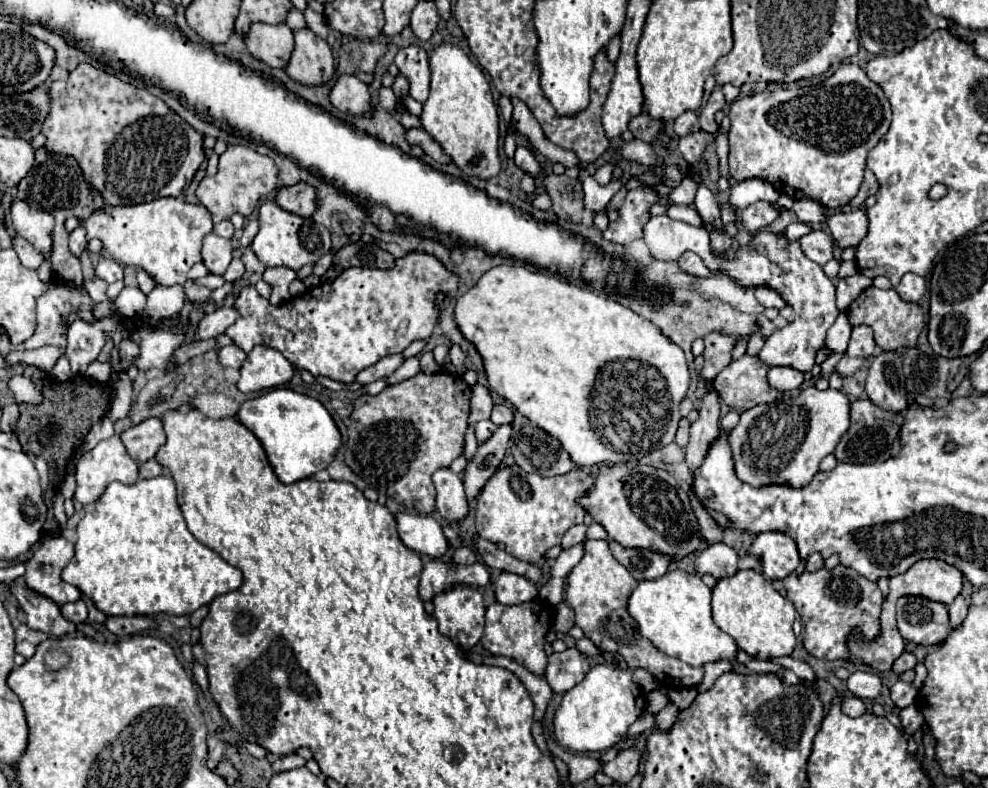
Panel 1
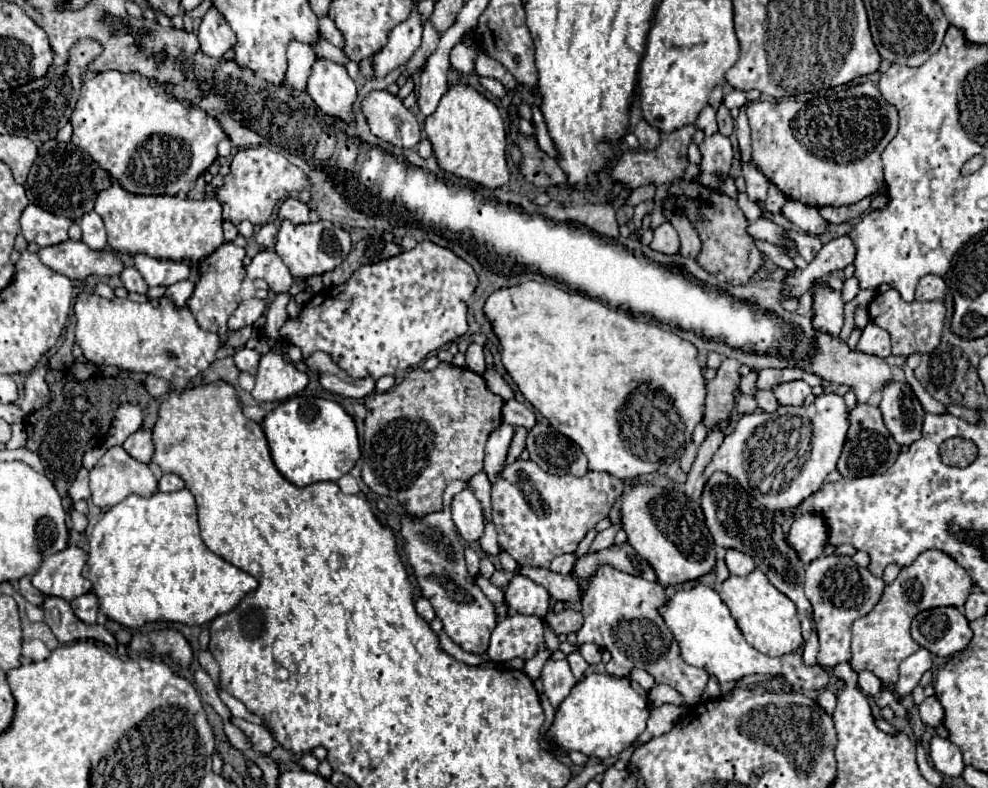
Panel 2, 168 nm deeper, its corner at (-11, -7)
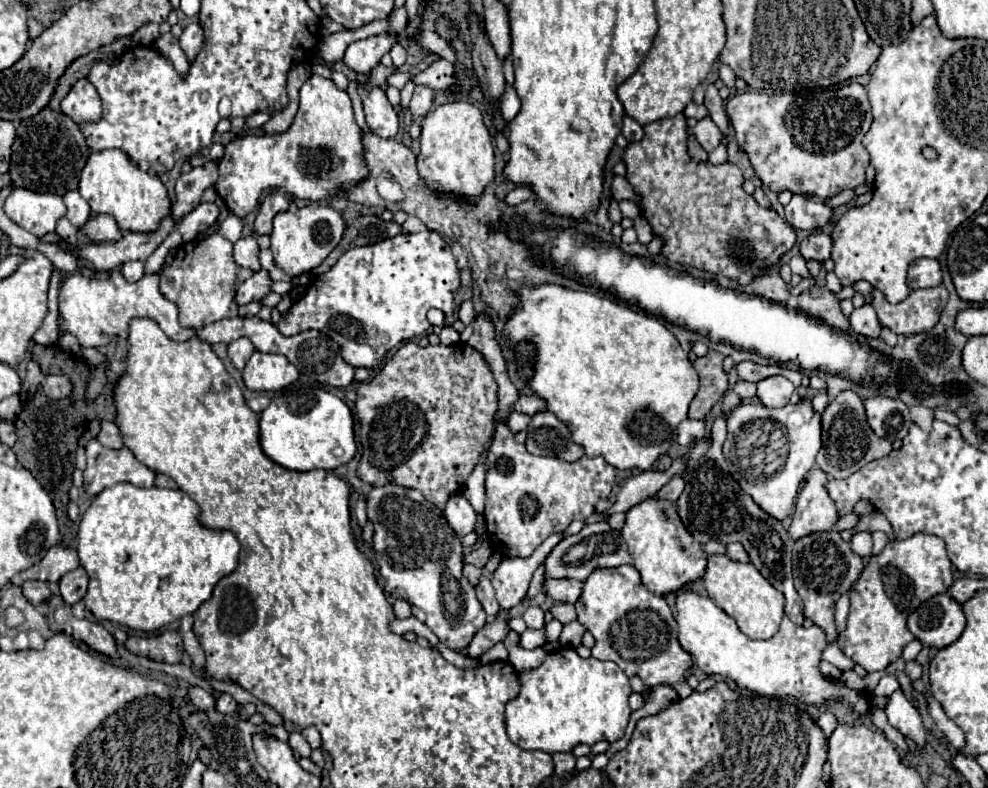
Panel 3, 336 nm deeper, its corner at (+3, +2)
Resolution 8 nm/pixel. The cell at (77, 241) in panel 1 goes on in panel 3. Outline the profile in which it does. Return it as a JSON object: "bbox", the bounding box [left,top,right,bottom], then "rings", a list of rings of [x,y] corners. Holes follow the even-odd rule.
{"bbox":[64,190,90,228],"rings":[[[78,190],[66,192],[66,194],[64,194],[64,204],[66,204],[66,208],[68,208],[66,218],[68,218],[76,228],[82,226],[82,224],[88,220],[88,216],[90,216],[90,206],[88,206],[88,202],[78,194]]]}

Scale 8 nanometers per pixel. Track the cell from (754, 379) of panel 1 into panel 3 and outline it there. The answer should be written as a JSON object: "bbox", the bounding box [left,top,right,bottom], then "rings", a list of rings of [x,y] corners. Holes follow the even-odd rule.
{"bbox":[732,380,756,400],"rings":[[[738,380],[738,382],[734,384],[732,390],[744,400],[744,398],[752,398],[752,396],[756,394],[756,384],[752,384],[752,382],[744,382],[744,380]]]}

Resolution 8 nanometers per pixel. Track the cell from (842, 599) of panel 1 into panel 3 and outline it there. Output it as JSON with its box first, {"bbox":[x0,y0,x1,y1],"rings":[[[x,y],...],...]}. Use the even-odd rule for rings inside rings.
{"bbox":[792,530,864,642],"rings":[[[836,530],[812,532],[794,542],[792,550],[792,568],[794,568],[794,586],[804,600],[804,616],[810,618],[816,626],[824,628],[828,642],[836,638],[834,626],[834,604],[860,576],[864,562],[858,554],[852,552],[850,542],[844,542]]]}

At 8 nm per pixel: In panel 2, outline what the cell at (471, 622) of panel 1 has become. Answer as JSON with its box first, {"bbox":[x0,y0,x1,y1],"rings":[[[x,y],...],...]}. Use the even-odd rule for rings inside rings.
{"bbox":[402,503,496,655],"rings":[[[450,503],[446,511],[426,515],[422,519],[402,519],[402,535],[406,539],[404,551],[416,573],[422,595],[426,595],[436,611],[436,617],[444,623],[448,637],[468,653],[484,655],[488,649],[490,635],[496,627],[496,611],[488,597],[474,583],[474,577],[466,571],[464,543],[460,541],[456,527],[450,517]]]}

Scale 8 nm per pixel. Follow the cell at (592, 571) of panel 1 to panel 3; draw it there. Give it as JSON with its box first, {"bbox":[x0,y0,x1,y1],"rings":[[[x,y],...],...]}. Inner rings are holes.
{"bbox":[576,566,692,698],"rings":[[[634,566],[600,568],[584,582],[584,592],[576,602],[578,620],[596,638],[592,656],[616,662],[628,676],[638,676],[646,686],[674,686],[680,698],[692,694],[684,682],[684,672],[692,668],[692,656],[678,642],[678,624],[666,600],[648,592]]]}

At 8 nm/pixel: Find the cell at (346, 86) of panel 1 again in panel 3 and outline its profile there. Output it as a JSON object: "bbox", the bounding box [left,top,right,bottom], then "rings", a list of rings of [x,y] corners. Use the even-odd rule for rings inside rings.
{"bbox":[364,88,398,138],"rings":[[[372,88],[364,100],[366,122],[380,138],[392,138],[398,132],[398,114],[388,102],[382,88]]]}

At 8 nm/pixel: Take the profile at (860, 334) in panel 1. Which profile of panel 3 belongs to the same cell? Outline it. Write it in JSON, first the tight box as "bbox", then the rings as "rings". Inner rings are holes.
{"bbox":[850,304,882,338],"rings":[[[864,304],[862,308],[858,308],[850,314],[850,326],[856,334],[862,334],[866,338],[878,338],[880,328],[882,328],[878,322],[878,316],[876,316],[876,310],[870,304]]]}

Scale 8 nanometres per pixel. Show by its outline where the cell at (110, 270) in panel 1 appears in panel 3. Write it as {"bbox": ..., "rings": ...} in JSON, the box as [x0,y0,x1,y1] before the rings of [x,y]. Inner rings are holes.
{"bbox":[122,262,144,282],"rings":[[[126,262],[122,266],[122,274],[128,282],[136,282],[144,276],[144,262]]]}

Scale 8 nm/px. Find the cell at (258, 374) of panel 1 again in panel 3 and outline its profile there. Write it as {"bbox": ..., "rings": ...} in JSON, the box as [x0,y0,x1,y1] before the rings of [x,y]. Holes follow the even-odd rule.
{"bbox":[242,352,300,390],"rings":[[[254,352],[250,360],[246,362],[246,368],[242,372],[244,384],[250,390],[282,390],[296,382],[300,376],[298,368],[286,360],[286,356],[280,354],[264,354]]]}

